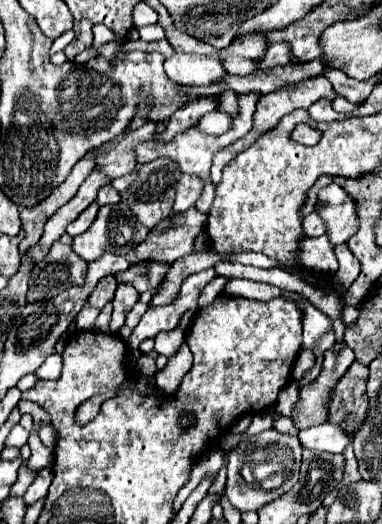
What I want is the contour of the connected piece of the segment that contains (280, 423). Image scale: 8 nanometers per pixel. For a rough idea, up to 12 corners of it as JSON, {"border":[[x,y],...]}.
{"border":[[277,416],[273,422],[273,428],[295,434],[297,428],[293,426],[291,418]]}

